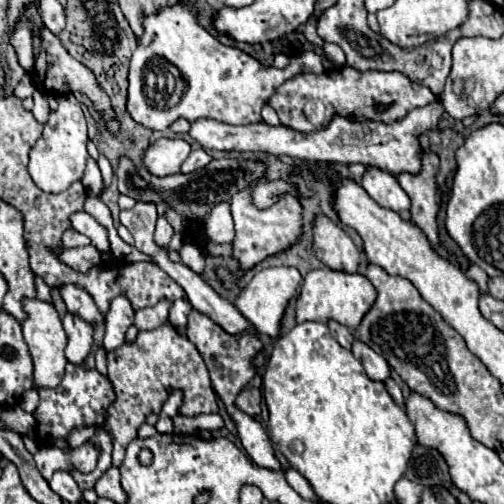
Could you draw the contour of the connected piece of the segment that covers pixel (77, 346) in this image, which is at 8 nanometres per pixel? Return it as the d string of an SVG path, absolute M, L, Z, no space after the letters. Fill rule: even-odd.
M67 311L63 317L63 327L69 339L65 349L67 359L71 363L83 363L93 347L93 325L87 325L87 321L83 321L79 315Z

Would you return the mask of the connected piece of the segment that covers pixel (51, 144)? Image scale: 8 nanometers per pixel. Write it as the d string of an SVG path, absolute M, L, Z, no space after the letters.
M65 93L59 97L59 107L51 111L49 121L45 123L41 139L29 153L29 175L41 191L61 193L73 181L83 177L85 161L87 161L87 121L81 109L81 103L73 97L73 93Z

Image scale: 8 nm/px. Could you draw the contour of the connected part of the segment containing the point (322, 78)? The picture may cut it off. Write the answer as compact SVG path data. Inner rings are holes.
M349 65L333 69L333 73L313 75L303 73L285 81L273 93L269 105L277 111L283 125L297 131L317 131L331 121L335 113L353 115L357 119L377 119L383 123L397 121L405 117L411 109L425 107L439 97L431 93L425 85L413 83L405 73L399 71L357 71Z

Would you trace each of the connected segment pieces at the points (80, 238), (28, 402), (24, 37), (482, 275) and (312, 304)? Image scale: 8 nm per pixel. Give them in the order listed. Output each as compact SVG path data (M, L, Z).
M72 228L67 229L62 235L62 245L65 248L85 246L90 243L91 241L87 236L73 230Z
M29 389L27 393L23 393L23 401L19 403L27 413L33 413L35 411L35 407L39 405L39 395L37 395L37 391L35 389Z
M21 15L19 21L15 23L15 29L11 33L11 45L19 57L19 65L23 65L23 69L29 73L35 67L35 55L33 55L33 35L25 15Z
M469 265L469 269L465 271L465 275L467 275L467 279L471 279L471 281L475 281L479 285L481 293L487 291L487 279L489 277L487 277L487 273L479 265Z
M329 267L315 269L307 273L307 277L303 279L303 287L297 297L297 323L303 321L327 323L329 319L335 319L337 323L355 331L359 327L359 321L363 321L363 317L367 315L367 309L371 309L371 305L375 303L375 297L377 297L375 287L361 273L335 271Z

